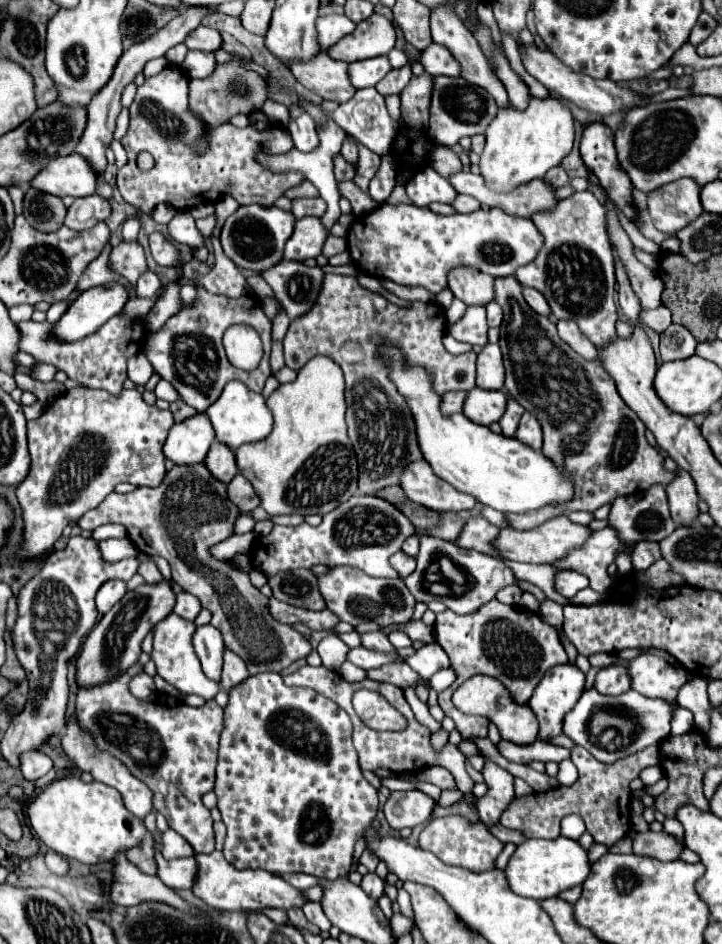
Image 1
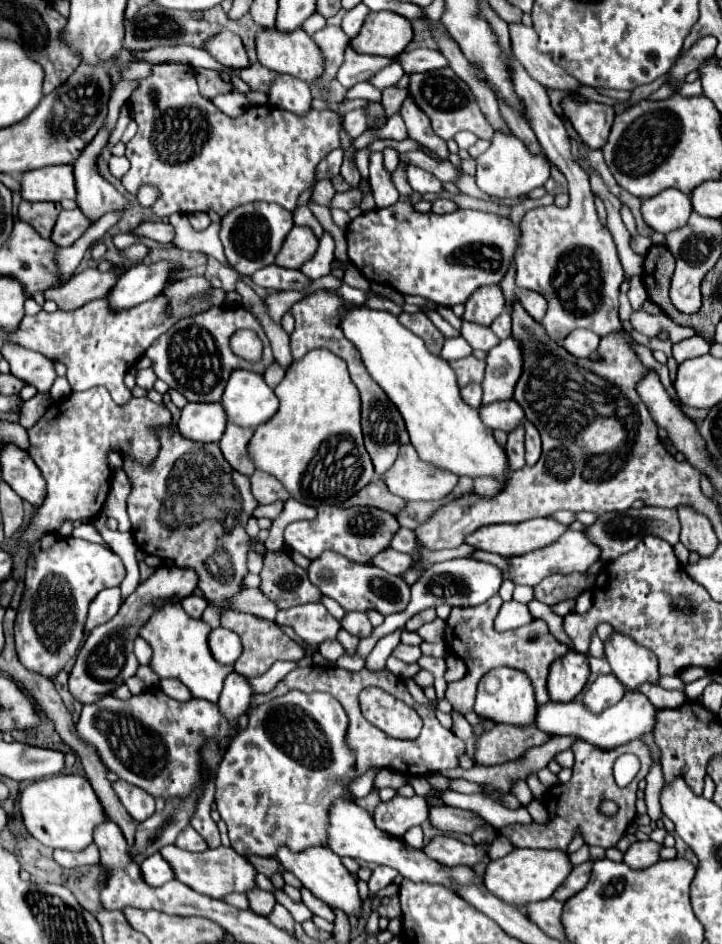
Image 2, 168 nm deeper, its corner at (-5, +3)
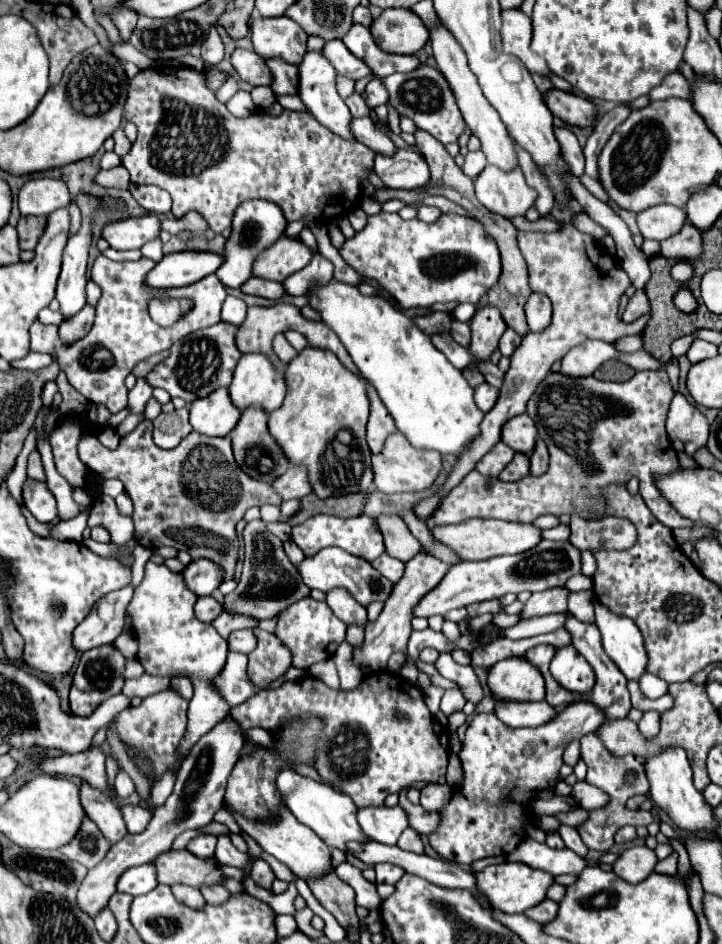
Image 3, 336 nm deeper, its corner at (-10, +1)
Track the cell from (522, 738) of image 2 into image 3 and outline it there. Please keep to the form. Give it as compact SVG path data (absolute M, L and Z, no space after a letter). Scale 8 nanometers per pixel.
M572 703L556 717L540 727L512 729L496 715L476 715L462 741L460 761L464 769L462 781L452 789L452 797L440 813L440 827L428 835L430 847L448 861L470 865L492 855L508 855L526 839L526 823L536 819L530 815L532 801L540 791L554 789L560 781L562 753L572 739L580 739L588 731L596 731L604 715L592 703Z

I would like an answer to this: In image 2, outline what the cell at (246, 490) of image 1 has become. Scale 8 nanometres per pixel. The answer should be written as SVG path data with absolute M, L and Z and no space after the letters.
M255 471L251 475L251 493L253 493L253 497L257 499L259 505L273 503L277 499L283 499L283 501L289 499L283 485L275 477L271 477L271 475L263 473L263 471Z

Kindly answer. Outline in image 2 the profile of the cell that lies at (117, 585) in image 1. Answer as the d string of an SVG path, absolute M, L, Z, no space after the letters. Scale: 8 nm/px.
M109 587L109 589L103 589L89 605L89 615L87 615L87 623L85 623L85 629L91 631L93 627L109 621L117 611L119 611L119 605L121 605L123 597L121 597L121 589L119 587Z

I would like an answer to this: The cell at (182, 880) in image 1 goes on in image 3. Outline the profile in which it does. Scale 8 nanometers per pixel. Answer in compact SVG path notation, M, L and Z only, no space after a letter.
M148 863L144 867L130 867L124 871L116 883L118 893L128 893L132 897L144 895L156 887L156 869Z

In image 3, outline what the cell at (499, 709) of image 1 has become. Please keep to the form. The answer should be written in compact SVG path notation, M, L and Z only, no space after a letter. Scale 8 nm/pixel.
M510 657L490 667L488 687L506 701L542 701L544 677L524 657Z

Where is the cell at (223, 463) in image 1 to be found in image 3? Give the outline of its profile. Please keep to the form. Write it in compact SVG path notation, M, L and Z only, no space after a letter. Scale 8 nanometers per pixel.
M248 407L248 411L242 411L242 417L238 425L232 429L230 437L234 447L234 459L240 465L240 469L256 481L272 483L274 479L284 475L284 471L288 471L290 463L288 459L284 459L284 451L280 451L280 445L276 443L276 439L268 435L266 423L268 423L268 415L264 415L264 411L256 411L256 407Z

